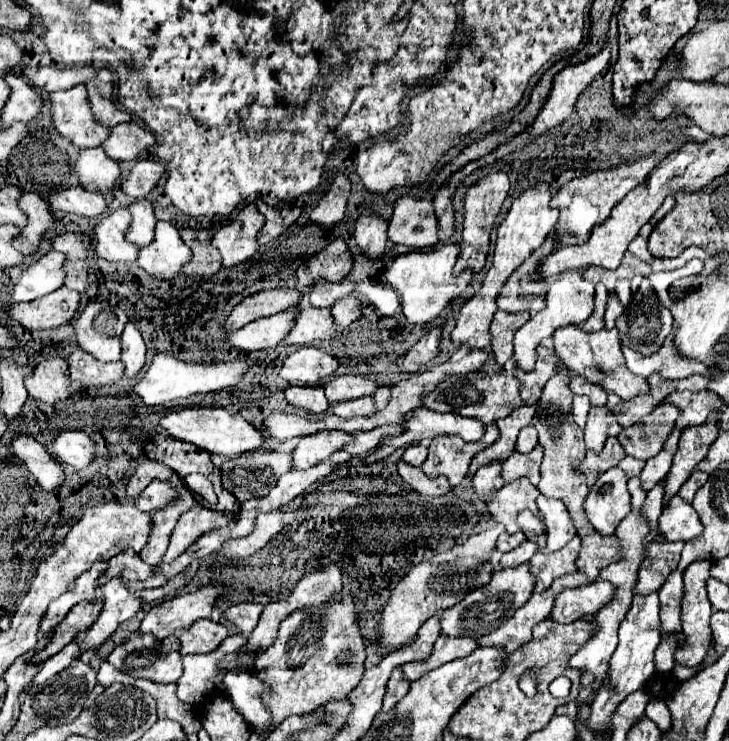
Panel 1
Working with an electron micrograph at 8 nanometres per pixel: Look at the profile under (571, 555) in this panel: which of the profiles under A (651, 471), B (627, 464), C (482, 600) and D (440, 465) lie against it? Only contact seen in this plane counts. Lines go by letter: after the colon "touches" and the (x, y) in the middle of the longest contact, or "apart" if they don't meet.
A: apart
B: apart
C: touches (534, 575)
D: apart

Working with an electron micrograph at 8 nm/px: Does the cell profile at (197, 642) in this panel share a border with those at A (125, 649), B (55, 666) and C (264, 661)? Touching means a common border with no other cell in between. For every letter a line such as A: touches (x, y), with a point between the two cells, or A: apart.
A: touches (179, 645)
B: apart
C: apart

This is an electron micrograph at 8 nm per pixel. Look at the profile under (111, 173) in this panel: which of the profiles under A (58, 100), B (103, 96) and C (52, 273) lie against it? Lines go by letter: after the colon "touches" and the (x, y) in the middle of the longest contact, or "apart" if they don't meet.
A: touches (90, 147)
B: apart
C: apart

